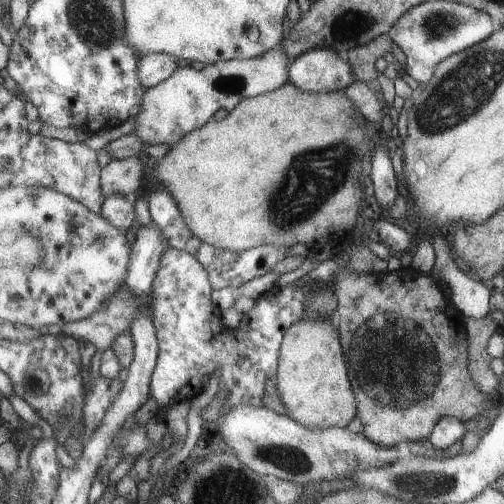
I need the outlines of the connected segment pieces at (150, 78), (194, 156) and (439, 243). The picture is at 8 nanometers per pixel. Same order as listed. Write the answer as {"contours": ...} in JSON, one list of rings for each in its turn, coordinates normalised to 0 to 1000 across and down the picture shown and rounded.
{"contours":[[[[335,107],[282,109],[268,131],[268,155],[286,177],[304,173],[339,151],[347,135],[353,135],[347,121]]],[[[565,163],[560,171],[530,185],[482,194],[435,242],[427,242],[419,234],[409,248],[371,262],[363,274],[339,288],[325,313],[310,317],[310,329],[302,339],[304,351],[313,357],[319,369],[327,369],[325,375],[331,375],[347,393],[375,456],[397,478],[442,496],[478,502],[480,496],[530,482],[565,492],[577,490],[581,484],[641,488],[653,478],[681,474],[685,464],[696,460],[708,442],[708,421],[712,421],[712,409],[716,409],[716,375],[720,375],[718,351],[728,341],[726,313],[732,298],[736,298],[736,286],[728,276],[724,236],[716,226],[704,222],[700,210],[696,198],[681,185],[681,177],[657,185],[597,183],[577,163]]],[[[879,460],[853,470],[857,494],[863,496],[867,520],[863,532],[875,540],[877,558],[893,575],[895,599],[913,621],[948,633],[970,617],[972,575],[962,560],[929,552],[905,526],[895,510],[895,492],[881,474]]]]}

